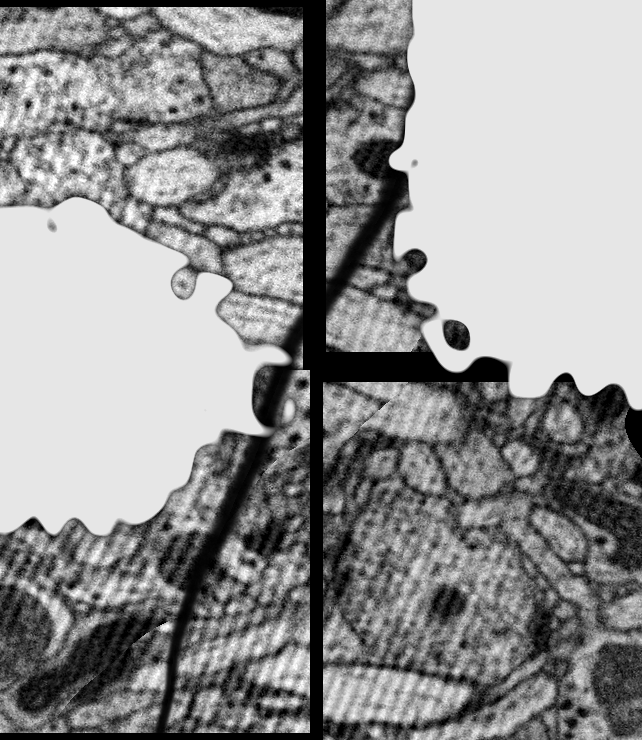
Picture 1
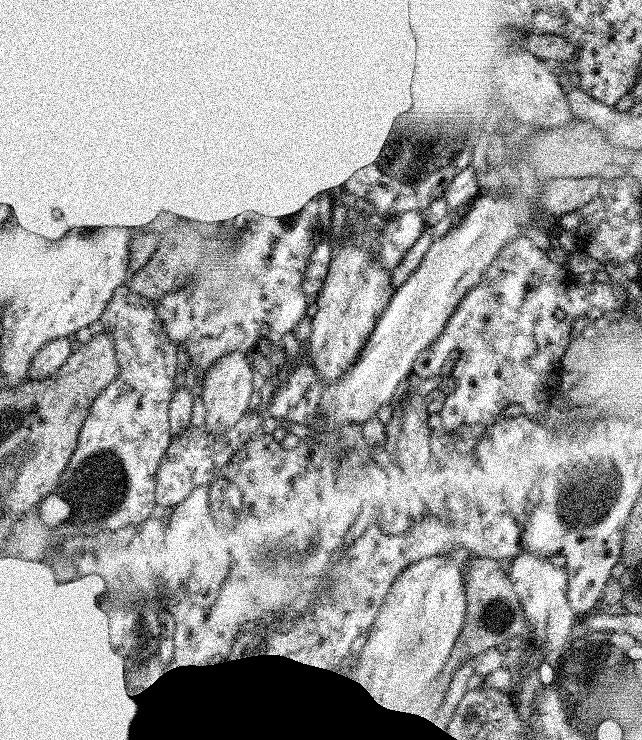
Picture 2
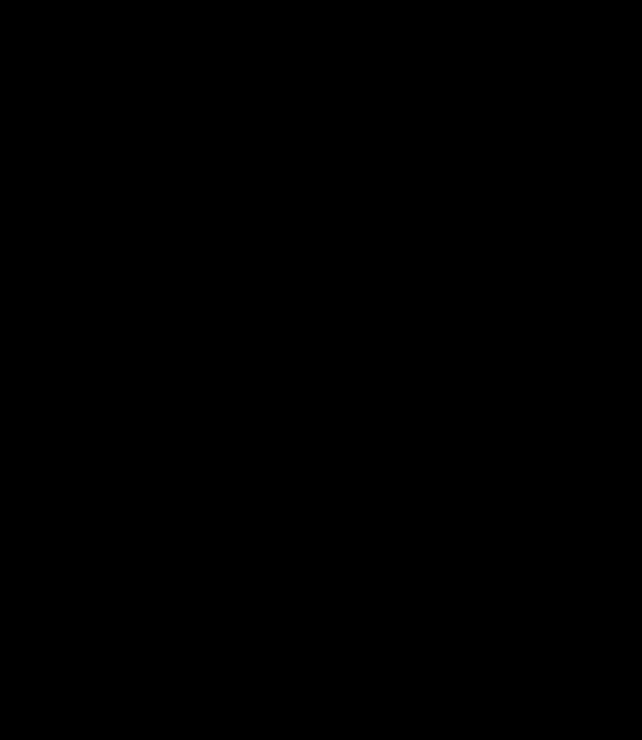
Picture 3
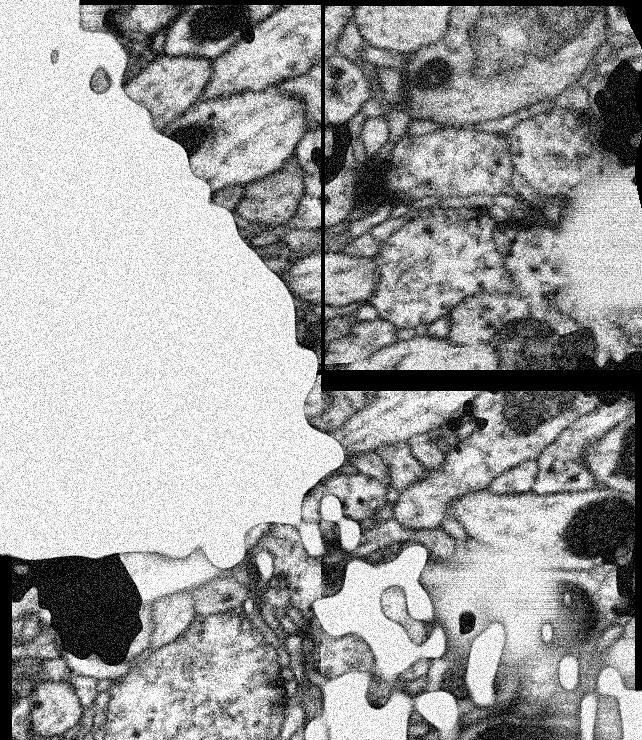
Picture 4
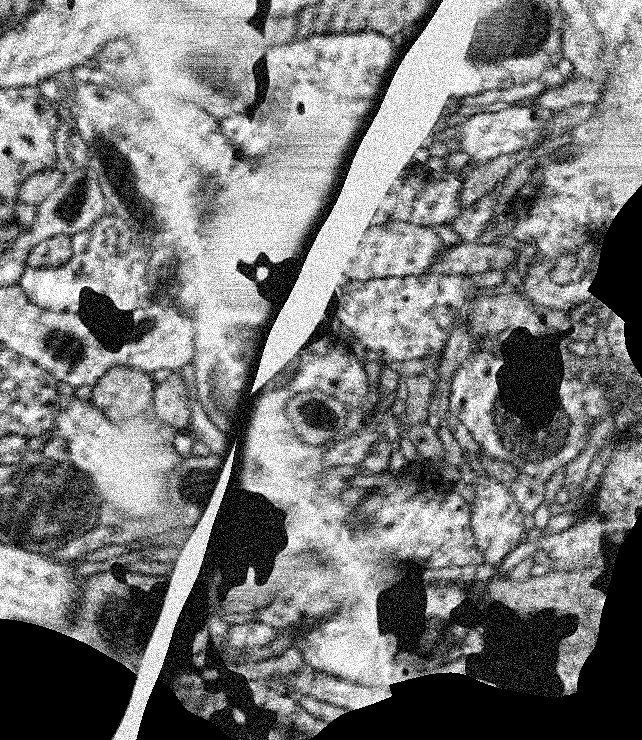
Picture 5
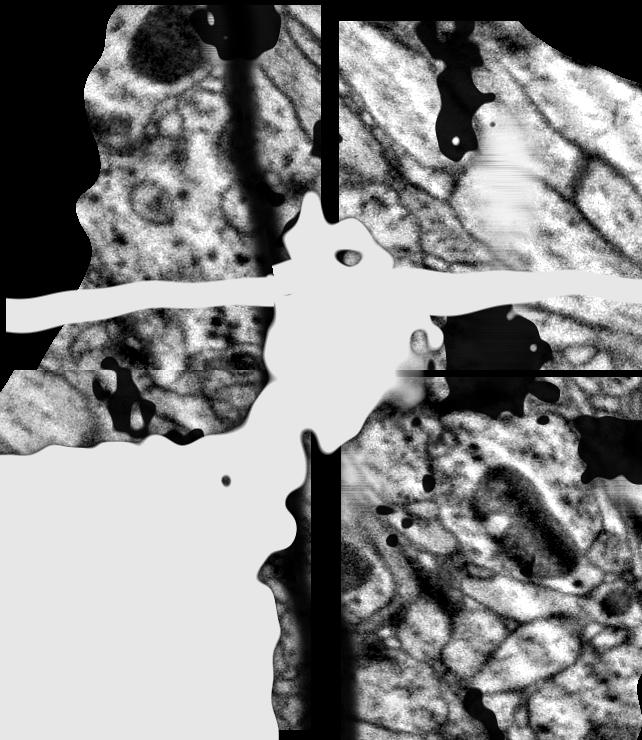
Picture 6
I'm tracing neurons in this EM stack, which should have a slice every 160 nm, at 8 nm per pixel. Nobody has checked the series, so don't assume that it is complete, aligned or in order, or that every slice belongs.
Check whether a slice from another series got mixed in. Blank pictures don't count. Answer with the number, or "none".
none

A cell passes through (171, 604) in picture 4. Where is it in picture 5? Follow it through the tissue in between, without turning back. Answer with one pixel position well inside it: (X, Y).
(170, 402)

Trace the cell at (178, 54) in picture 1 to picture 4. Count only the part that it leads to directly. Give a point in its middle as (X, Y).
(443, 164)

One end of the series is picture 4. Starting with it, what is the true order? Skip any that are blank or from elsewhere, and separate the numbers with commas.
4, 1, 2, 6, 5

